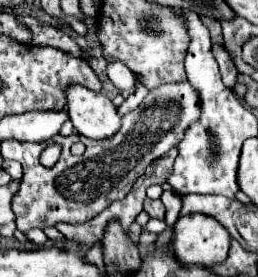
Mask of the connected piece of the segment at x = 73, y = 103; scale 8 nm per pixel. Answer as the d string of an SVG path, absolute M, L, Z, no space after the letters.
M67 86L67 114L75 130L87 138L103 140L111 138L121 124L117 108L101 92L93 92L85 86Z

